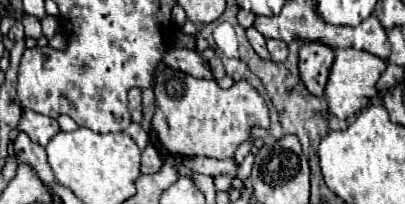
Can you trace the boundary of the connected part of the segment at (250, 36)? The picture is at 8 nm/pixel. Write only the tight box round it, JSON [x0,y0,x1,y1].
[247,26,269,60]

